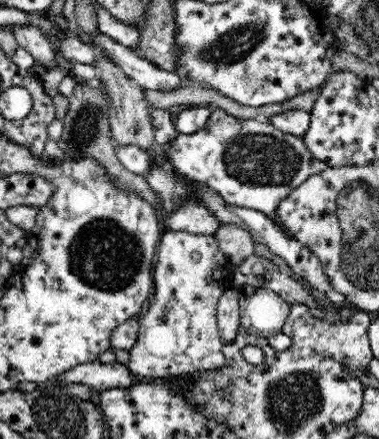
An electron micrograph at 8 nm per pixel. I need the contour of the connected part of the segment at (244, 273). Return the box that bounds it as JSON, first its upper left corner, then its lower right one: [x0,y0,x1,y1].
[232,254,354,324]

